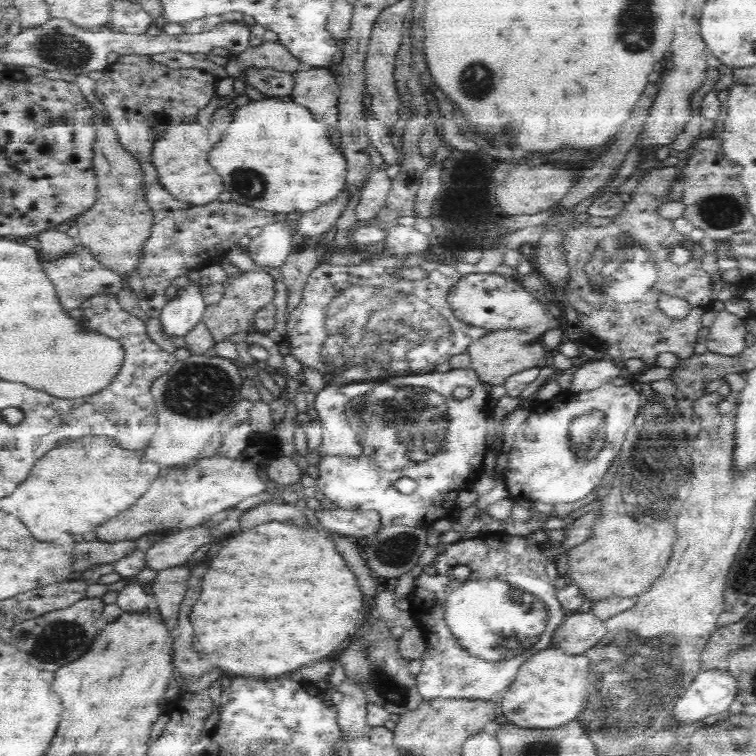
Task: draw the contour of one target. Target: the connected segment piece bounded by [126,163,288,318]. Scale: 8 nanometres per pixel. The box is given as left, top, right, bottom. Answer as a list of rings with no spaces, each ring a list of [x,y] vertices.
[[[144,163],[141,168],[145,175],[145,201],[153,219],[147,239],[140,245],[137,263],[128,272],[126,286],[136,293],[140,308],[152,318],[161,316],[168,300],[166,288],[175,276],[184,275],[189,270],[206,270],[210,264],[219,262],[226,250],[240,242],[250,228],[263,228],[288,218],[287,212],[259,209],[232,199],[229,202],[212,199],[201,205],[175,199],[157,181],[154,167]]]

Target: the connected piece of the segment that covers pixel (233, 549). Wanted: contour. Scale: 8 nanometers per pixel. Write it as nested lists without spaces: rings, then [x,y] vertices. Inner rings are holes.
[[[271,521],[231,535],[210,562],[202,584],[202,596],[190,614],[194,627],[193,648],[206,654],[214,664],[236,672],[232,676],[256,674],[276,678],[280,674],[287,676],[308,662],[334,659],[350,637],[359,632],[356,626],[363,623],[368,610],[361,580],[348,566],[338,546],[335,533],[321,523],[306,522],[304,526],[296,526],[290,522]]]

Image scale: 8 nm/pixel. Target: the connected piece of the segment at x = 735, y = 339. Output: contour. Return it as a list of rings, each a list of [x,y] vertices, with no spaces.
[[[726,310],[717,314],[716,320],[703,334],[701,341],[708,350],[735,358],[746,350],[746,336],[744,320],[728,313]]]

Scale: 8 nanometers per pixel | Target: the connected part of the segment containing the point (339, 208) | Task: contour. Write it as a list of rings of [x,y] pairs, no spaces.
[[[344,185],[328,202],[302,213],[297,221],[298,233],[306,237],[322,237],[333,228],[334,222],[348,206],[352,187]]]

